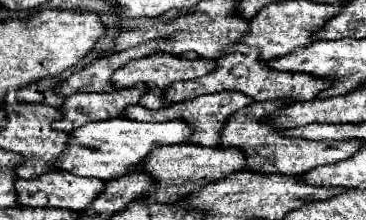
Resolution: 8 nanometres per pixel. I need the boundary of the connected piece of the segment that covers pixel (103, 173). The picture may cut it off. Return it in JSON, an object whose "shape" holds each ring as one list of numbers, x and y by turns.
{"shape":[[116,117,112,121,94,121,92,125,82,125,80,129,74,129,70,133,72,141,68,141,68,149,64,149,64,157,56,163,56,169,76,173,82,177,96,177,102,181,116,179,120,175,130,173,130,167,138,165,152,149,162,147,162,145,178,145,184,143,192,135,192,129,184,121,166,121,166,123,140,123,140,121,130,121,126,117]]}

